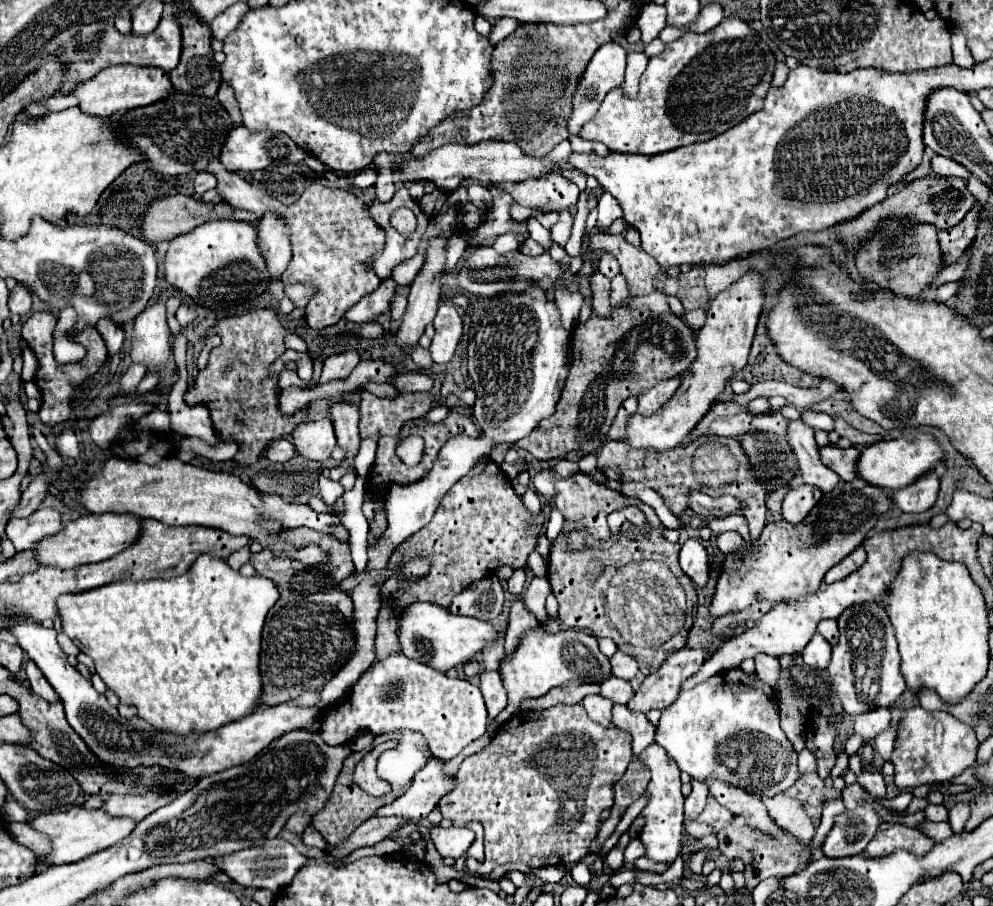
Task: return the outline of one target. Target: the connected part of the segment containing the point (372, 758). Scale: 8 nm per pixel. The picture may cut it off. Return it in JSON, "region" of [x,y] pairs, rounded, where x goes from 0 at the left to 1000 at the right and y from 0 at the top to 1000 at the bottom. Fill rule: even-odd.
{"region":[[[393,817],[379,823],[379,826],[373,828],[373,830],[365,837],[365,841],[359,845],[359,850],[356,850],[356,863],[359,863],[367,874],[371,874],[371,876],[375,876],[375,879],[387,879],[389,874],[393,874],[393,865],[391,865],[389,861],[381,859],[379,844],[381,834],[383,834],[387,828],[398,826],[399,822],[399,818]]]}

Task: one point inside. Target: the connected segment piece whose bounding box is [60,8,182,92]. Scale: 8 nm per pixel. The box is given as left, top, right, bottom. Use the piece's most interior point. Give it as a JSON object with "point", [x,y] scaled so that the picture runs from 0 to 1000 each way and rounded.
{"point":[100,50]}

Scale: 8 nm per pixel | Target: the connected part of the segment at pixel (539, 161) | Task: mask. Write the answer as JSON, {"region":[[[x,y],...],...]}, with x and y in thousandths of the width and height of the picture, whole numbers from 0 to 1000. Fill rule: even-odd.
{"region":[[[483,157],[477,161],[463,161],[463,159],[451,159],[445,161],[437,168],[431,168],[425,177],[419,177],[417,172],[411,177],[407,177],[403,181],[403,188],[407,190],[405,199],[435,199],[441,208],[445,210],[457,210],[459,208],[459,199],[465,196],[477,196],[485,203],[499,203],[499,201],[526,201],[530,196],[542,196],[548,192],[554,192],[558,185],[562,185],[564,179],[552,177],[552,172],[534,172],[530,170],[522,159],[516,157]]]}

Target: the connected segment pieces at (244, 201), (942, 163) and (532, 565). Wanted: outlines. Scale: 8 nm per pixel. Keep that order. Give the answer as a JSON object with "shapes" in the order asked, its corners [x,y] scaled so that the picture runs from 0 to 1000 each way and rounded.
{"shapes":[[[[213,177],[209,188],[220,196],[218,210],[222,212],[224,223],[258,238],[268,234],[280,236],[292,252],[294,287],[282,309],[286,313],[302,311],[318,318],[312,333],[308,336],[308,358],[314,364],[324,364],[332,358],[338,358],[344,351],[346,336],[363,333],[365,327],[379,320],[383,307],[375,300],[375,296],[367,294],[367,289],[387,272],[387,252],[381,252],[381,247],[371,238],[369,225],[363,223],[356,214],[342,208],[314,203],[304,212],[300,223],[284,225],[280,219],[256,208],[240,192],[226,188],[222,177]]],[[[941,172],[939,174],[939,188],[941,188],[941,192],[945,192],[945,194],[967,194],[967,196],[977,196],[977,192],[965,181],[965,179],[959,179],[959,177],[955,177],[955,174],[949,174],[949,172]]],[[[540,607],[532,614],[530,625],[532,625],[532,629],[534,629],[538,636],[550,636],[550,625],[552,625],[552,620],[550,620],[550,616],[548,616],[546,611],[542,611]]]]}

